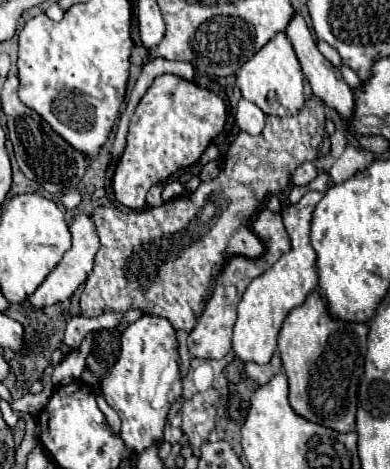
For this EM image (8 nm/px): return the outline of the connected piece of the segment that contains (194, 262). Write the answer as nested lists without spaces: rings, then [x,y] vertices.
[[[309,100],[309,102],[305,102],[305,108],[303,108],[299,114],[295,114],[295,116],[289,116],[289,118],[267,116],[265,128],[263,128],[263,132],[261,132],[259,136],[251,136],[251,134],[241,132],[241,134],[235,138],[235,142],[231,144],[231,148],[227,150],[219,176],[213,178],[213,180],[209,180],[209,182],[201,182],[199,188],[197,188],[197,192],[191,192],[191,194],[187,194],[187,196],[183,196],[183,198],[179,196],[179,198],[169,200],[169,202],[165,202],[165,204],[161,204],[161,206],[157,206],[157,208],[151,208],[151,210],[147,208],[147,210],[129,210],[129,212],[123,212],[123,210],[119,210],[119,208],[115,208],[115,206],[109,206],[109,208],[99,206],[99,208],[95,208],[93,214],[91,214],[91,220],[93,220],[93,224],[95,224],[95,230],[97,230],[97,236],[99,236],[99,244],[101,244],[101,246],[99,246],[99,250],[97,250],[97,254],[95,254],[93,270],[91,270],[91,274],[89,274],[87,282],[85,282],[85,288],[83,288],[83,292],[81,292],[81,314],[83,314],[83,316],[101,316],[103,312],[123,312],[123,310],[127,310],[127,308],[141,308],[145,314],[155,314],[155,316],[167,318],[167,320],[173,324],[175,330],[191,332],[193,326],[197,324],[197,320],[199,320],[203,308],[205,308],[205,302],[207,302],[209,296],[211,296],[213,282],[215,282],[215,276],[219,274],[221,266],[223,266],[231,256],[237,256],[237,254],[247,256],[247,258],[257,258],[257,256],[263,254],[265,248],[263,248],[261,240],[259,240],[259,238],[251,232],[251,228],[249,228],[251,220],[255,218],[255,214],[257,214],[257,212],[261,210],[261,206],[265,204],[263,200],[267,200],[267,196],[271,196],[271,194],[283,192],[283,190],[289,186],[291,174],[295,172],[295,168],[297,168],[299,164],[303,164],[303,162],[313,162],[313,160],[317,160],[317,158],[329,154],[329,146],[331,146],[331,144],[329,144],[329,134],[325,132],[325,110],[323,110],[323,106],[321,106],[319,102],[311,102],[311,100]]]

